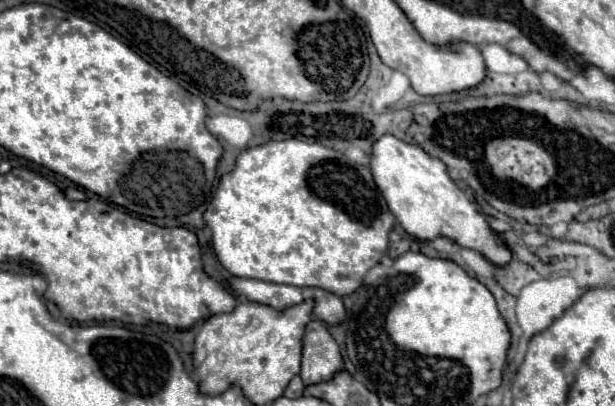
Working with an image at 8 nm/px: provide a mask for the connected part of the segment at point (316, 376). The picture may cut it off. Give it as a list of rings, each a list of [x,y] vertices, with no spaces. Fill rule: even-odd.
[[[312,319],[306,325],[302,337],[302,371],[300,377],[304,385],[328,381],[336,371],[340,371],[342,357],[336,341],[330,337],[326,325]]]

